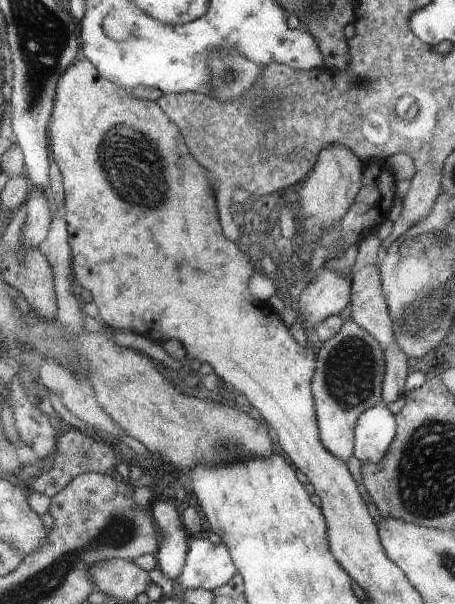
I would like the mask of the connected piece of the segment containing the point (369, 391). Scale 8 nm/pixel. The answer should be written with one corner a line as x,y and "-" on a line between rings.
354,320
343,323
342,328
330,340
321,344
316,351
315,373
311,380
311,391
314,401
316,424
318,425
319,437
322,446
332,456
336,456
342,462
353,456
354,427
358,417
369,408
384,406
381,390
385,375
385,356
381,344

